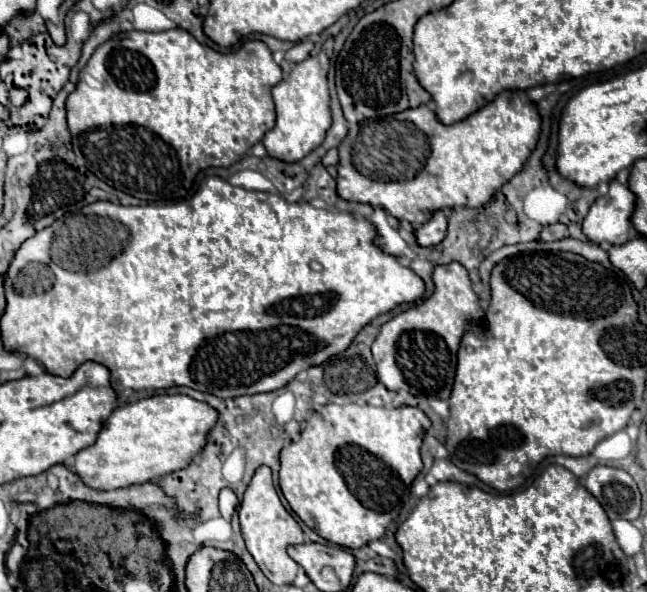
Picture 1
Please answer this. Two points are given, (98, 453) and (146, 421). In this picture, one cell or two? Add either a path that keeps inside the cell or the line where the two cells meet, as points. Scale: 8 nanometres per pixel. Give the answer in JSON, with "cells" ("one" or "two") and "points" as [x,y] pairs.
{"cells":"one","points":[[106,447]]}

